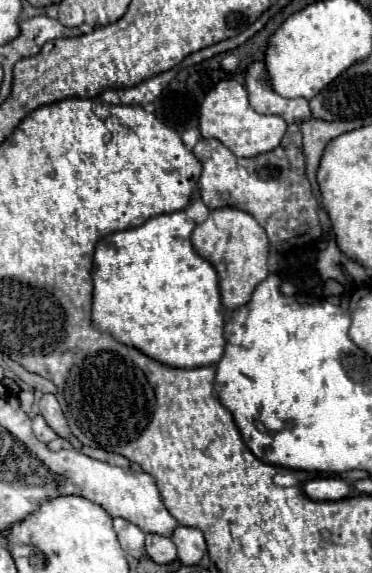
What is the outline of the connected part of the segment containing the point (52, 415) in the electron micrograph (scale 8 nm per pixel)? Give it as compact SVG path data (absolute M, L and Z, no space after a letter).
M44 394L44 396L42 396L42 400L40 400L40 414L44 416L46 424L48 424L60 438L68 440L74 448L78 448L78 440L72 436L72 432L70 432L70 428L68 428L68 424L66 424L66 418L64 418L64 414L62 414L62 410L60 410L60 404L58 404L58 400L56 400L56 396L52 396L52 394Z

